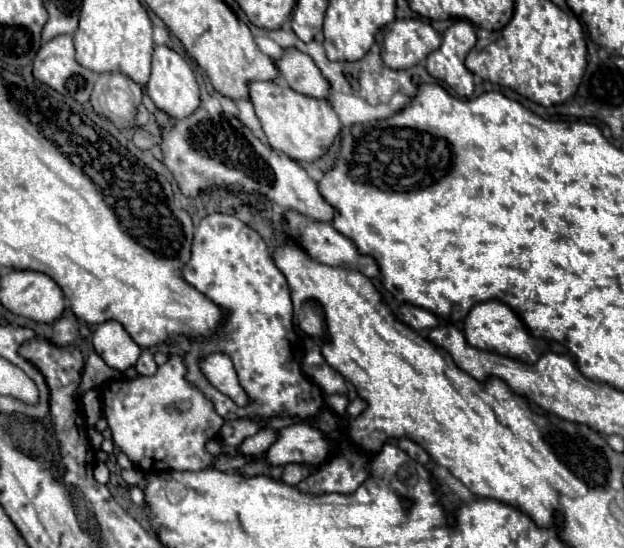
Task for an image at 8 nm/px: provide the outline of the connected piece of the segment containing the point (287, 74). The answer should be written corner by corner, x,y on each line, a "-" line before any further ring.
284,48
284,54
278,60
274,60
274,64
280,72
280,78
292,90
314,98
326,98
328,82
324,80
324,76
320,74
320,70
308,54
296,48

